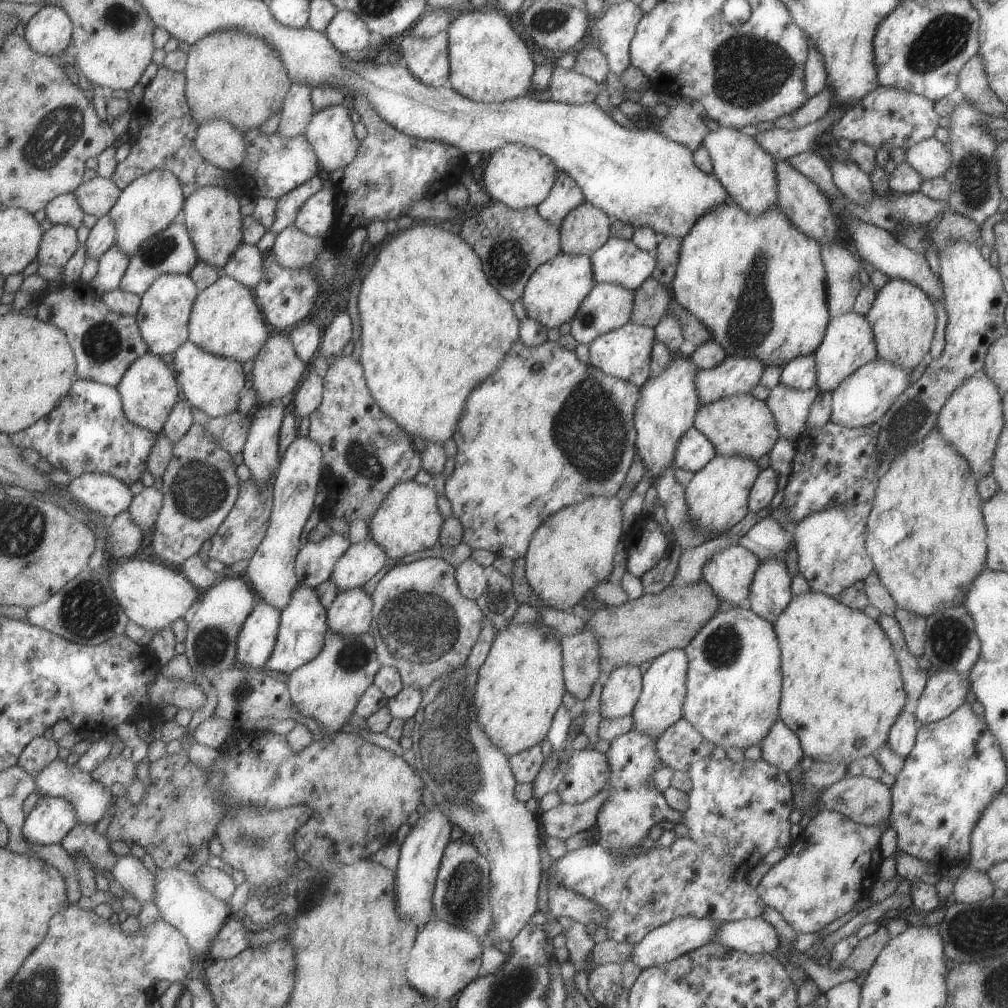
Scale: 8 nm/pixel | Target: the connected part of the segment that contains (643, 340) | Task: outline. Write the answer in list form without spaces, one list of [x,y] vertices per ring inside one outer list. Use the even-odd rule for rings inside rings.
[[[627,321],[623,326],[595,337],[588,344],[588,362],[606,375],[626,380],[639,389],[649,378],[650,354],[654,342],[654,330],[651,327]]]

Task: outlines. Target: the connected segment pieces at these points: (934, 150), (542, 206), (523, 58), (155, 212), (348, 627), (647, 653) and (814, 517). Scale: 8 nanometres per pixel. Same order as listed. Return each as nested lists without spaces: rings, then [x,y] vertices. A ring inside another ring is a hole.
[[[931,137],[911,145],[905,151],[905,162],[923,179],[943,177],[952,163],[949,148]]]
[[[558,171],[549,194],[537,206],[539,216],[559,229],[567,213],[584,201],[577,183],[563,171]]]
[[[487,6],[479,11],[470,7],[448,24],[448,73],[450,87],[476,103],[502,103],[531,93],[535,63],[521,40],[509,26],[508,16]]]
[[[155,169],[143,176],[138,176],[121,190],[115,204],[106,214],[114,226],[113,245],[120,249],[129,260],[139,250],[144,240],[171,224],[177,212],[182,210],[183,203],[184,198],[179,181],[168,170]]]
[[[362,587],[338,591],[331,606],[326,608],[326,621],[328,630],[331,633],[342,635],[360,635],[370,632],[370,622],[372,619],[372,600]]]
[[[701,579],[698,583],[688,585],[676,582],[664,588],[659,594],[643,594],[639,598],[628,599],[622,605],[616,607],[597,608],[594,613],[590,614],[584,628],[594,635],[597,641],[598,665],[602,675],[610,673],[615,667],[621,665],[635,665],[638,667],[641,662],[651,662],[656,656],[663,654],[665,651],[683,649],[703,624],[715,614],[718,601],[714,592]]]
[[[859,503],[854,505],[836,505],[830,509],[821,509],[809,513],[805,518],[797,521],[790,527],[794,538],[794,548],[797,555],[798,573],[805,578],[811,591],[835,597],[844,588],[854,586],[857,580],[864,578],[874,570],[871,557],[867,554],[864,545],[866,533],[866,518],[870,513],[872,504]]]

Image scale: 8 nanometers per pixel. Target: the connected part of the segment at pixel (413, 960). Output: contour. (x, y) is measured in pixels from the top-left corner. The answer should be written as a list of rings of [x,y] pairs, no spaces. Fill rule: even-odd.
[[[433,914],[414,938],[405,970],[407,982],[428,999],[449,1000],[477,976],[482,948],[478,938],[467,929],[454,927]]]

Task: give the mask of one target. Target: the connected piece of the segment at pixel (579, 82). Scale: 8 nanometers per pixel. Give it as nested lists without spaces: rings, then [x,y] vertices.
[[[552,68],[547,85],[547,100],[570,105],[593,103],[598,84],[591,78],[576,73],[572,68]]]

